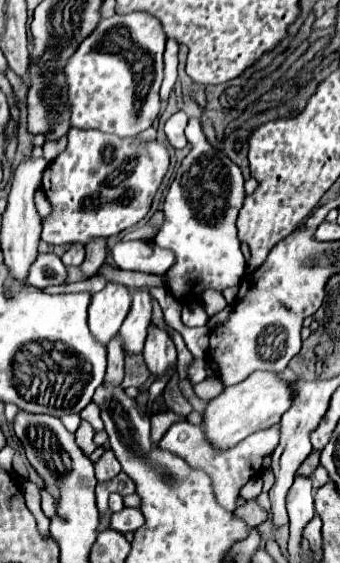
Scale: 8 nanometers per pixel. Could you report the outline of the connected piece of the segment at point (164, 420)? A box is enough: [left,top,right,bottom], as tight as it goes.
[151,410,185,444]

